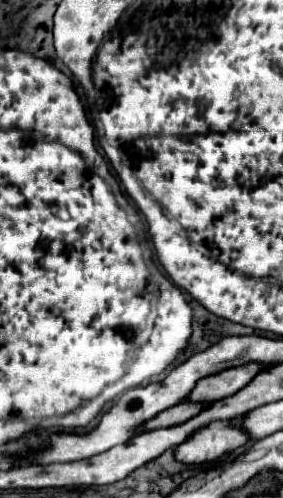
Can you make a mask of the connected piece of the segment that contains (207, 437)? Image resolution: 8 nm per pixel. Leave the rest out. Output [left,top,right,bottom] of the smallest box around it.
[175,417,249,463]

